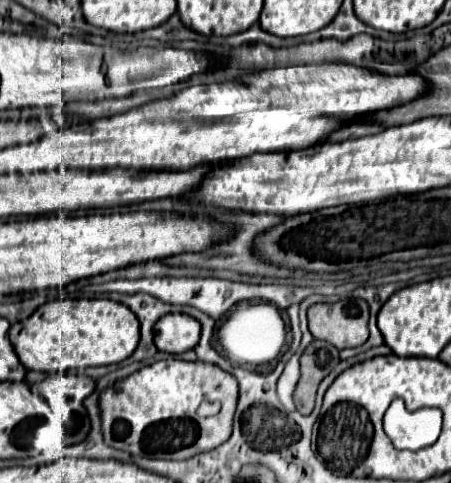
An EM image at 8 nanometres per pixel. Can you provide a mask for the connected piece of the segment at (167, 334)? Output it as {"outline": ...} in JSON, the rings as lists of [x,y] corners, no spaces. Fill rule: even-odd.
{"outline":[[[173,313],[159,319],[153,327],[153,333],[159,351],[179,355],[197,347],[201,339],[201,323],[191,315]]]}

